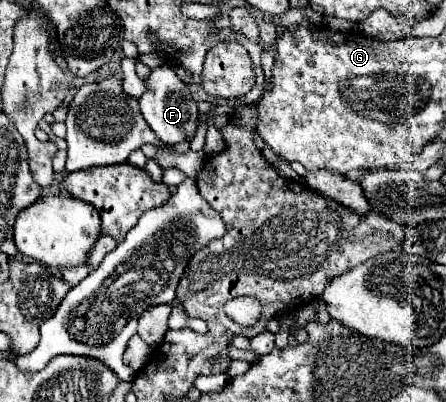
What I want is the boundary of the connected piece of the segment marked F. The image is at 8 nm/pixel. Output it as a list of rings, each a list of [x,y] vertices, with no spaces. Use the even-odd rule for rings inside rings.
[[[159,65],[151,69],[151,73],[143,79],[145,93],[139,97],[139,107],[149,123],[149,127],[155,131],[155,135],[165,141],[167,145],[175,145],[185,141],[185,137],[193,137],[197,129],[197,103],[193,97],[189,97],[187,85],[175,75],[175,71],[169,65]]]

